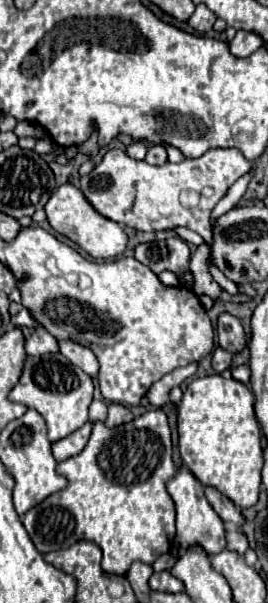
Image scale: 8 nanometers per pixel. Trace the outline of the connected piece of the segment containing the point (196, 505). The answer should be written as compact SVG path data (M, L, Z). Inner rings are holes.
M181 467L177 471L177 475L167 483L167 491L169 491L169 495L171 495L171 499L175 501L175 507L177 507L177 537L175 537L175 543L179 545L179 549L185 551L191 545L201 545L201 547L205 547L205 551L209 555L221 553L227 545L223 521L213 511L213 507L207 503L201 481L191 471Z

